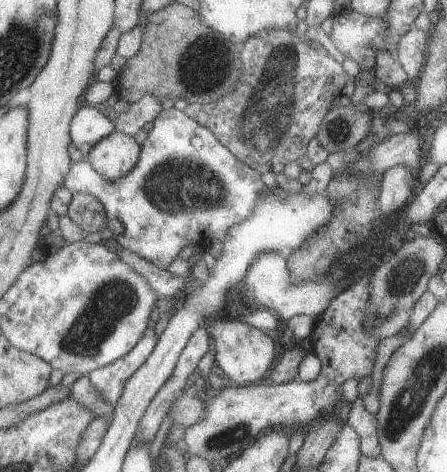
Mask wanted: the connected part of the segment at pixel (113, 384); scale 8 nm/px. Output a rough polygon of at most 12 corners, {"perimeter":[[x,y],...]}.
{"perimeter":[[149,328],[128,356],[90,374],[106,403],[117,406],[128,381],[160,341]]}

